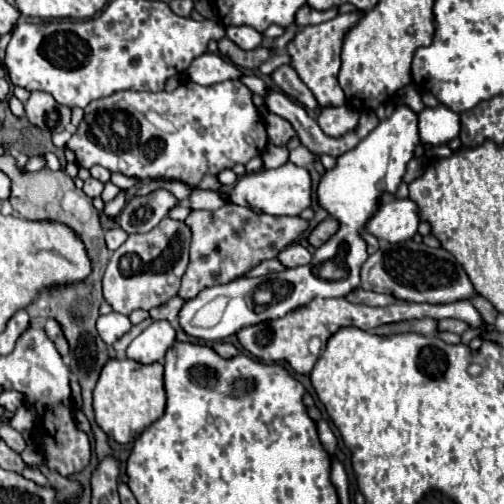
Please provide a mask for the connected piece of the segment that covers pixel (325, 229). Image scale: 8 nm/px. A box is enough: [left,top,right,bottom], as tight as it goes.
[307,218,337,248]

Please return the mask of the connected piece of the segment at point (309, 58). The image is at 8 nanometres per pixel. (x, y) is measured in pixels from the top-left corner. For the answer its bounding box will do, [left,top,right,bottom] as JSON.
[287,10,363,106]

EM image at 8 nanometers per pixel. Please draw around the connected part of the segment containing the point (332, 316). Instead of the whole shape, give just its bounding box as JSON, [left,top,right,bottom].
[237,298,483,374]

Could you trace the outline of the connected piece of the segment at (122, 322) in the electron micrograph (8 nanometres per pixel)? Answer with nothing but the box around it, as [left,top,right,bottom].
[97,312,133,344]

